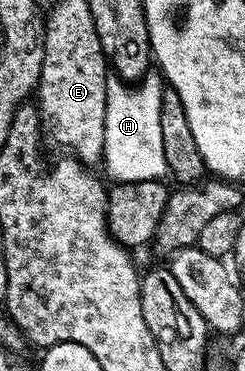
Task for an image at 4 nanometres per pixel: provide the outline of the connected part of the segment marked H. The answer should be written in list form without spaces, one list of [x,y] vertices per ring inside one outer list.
[[[115,73],[108,74],[102,162],[110,182],[138,183],[162,180],[168,174],[159,116],[165,87],[160,78],[153,78],[147,77],[139,84],[130,85]]]

